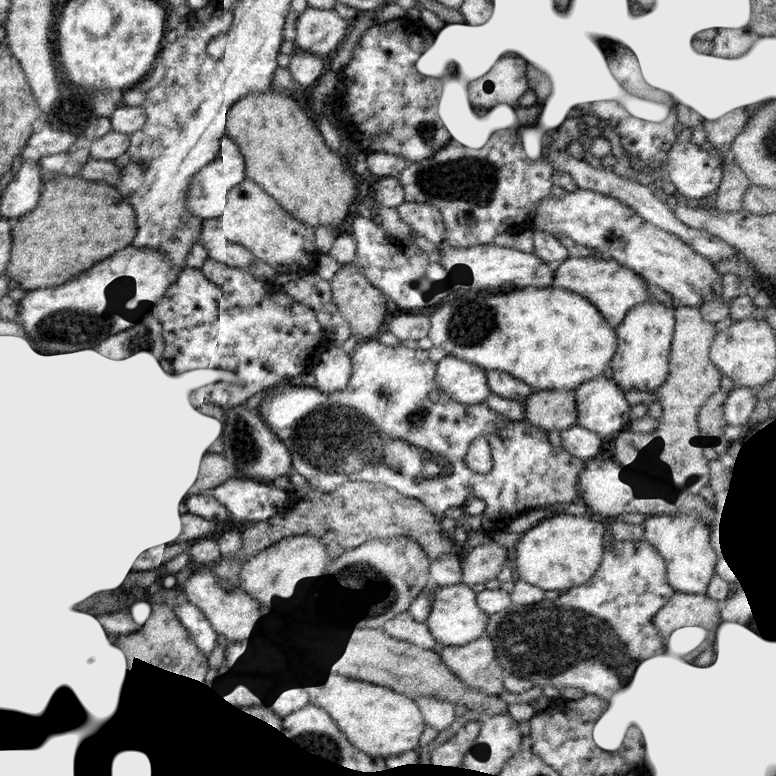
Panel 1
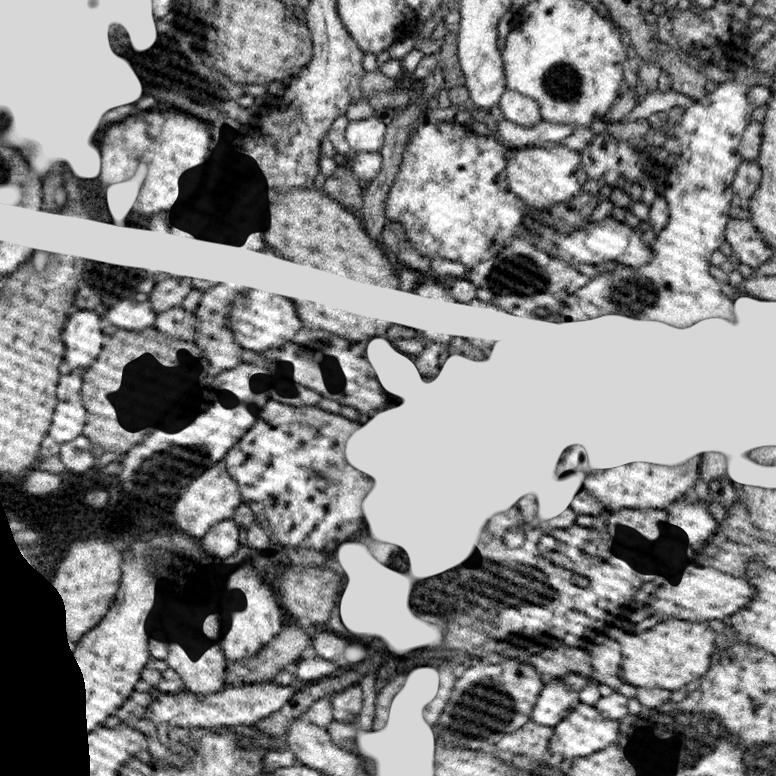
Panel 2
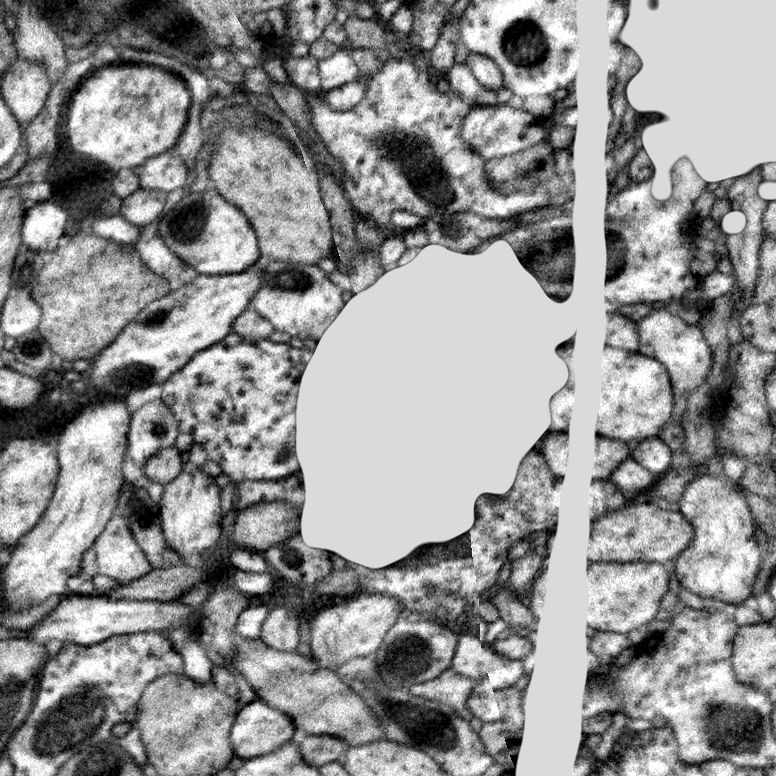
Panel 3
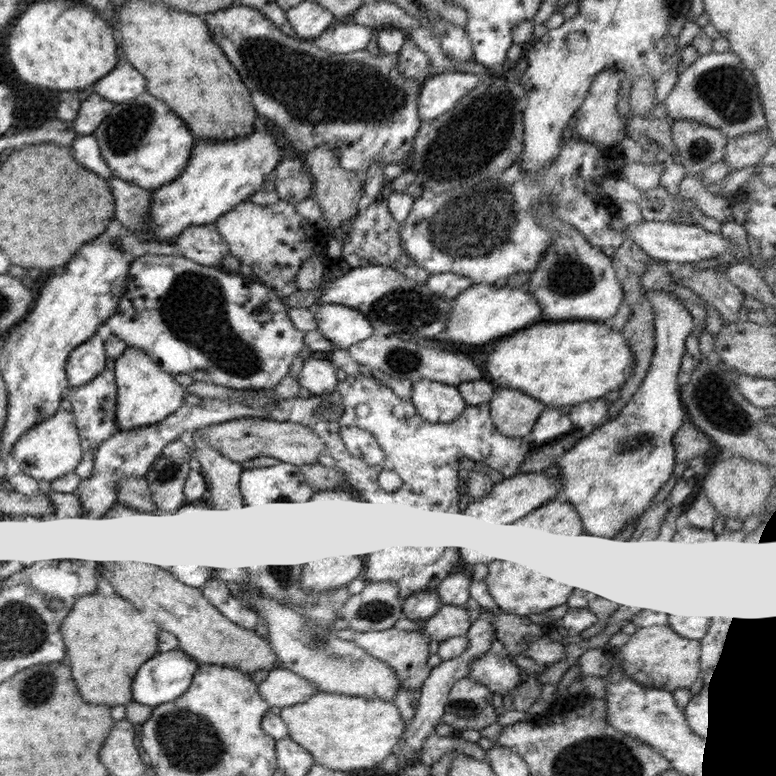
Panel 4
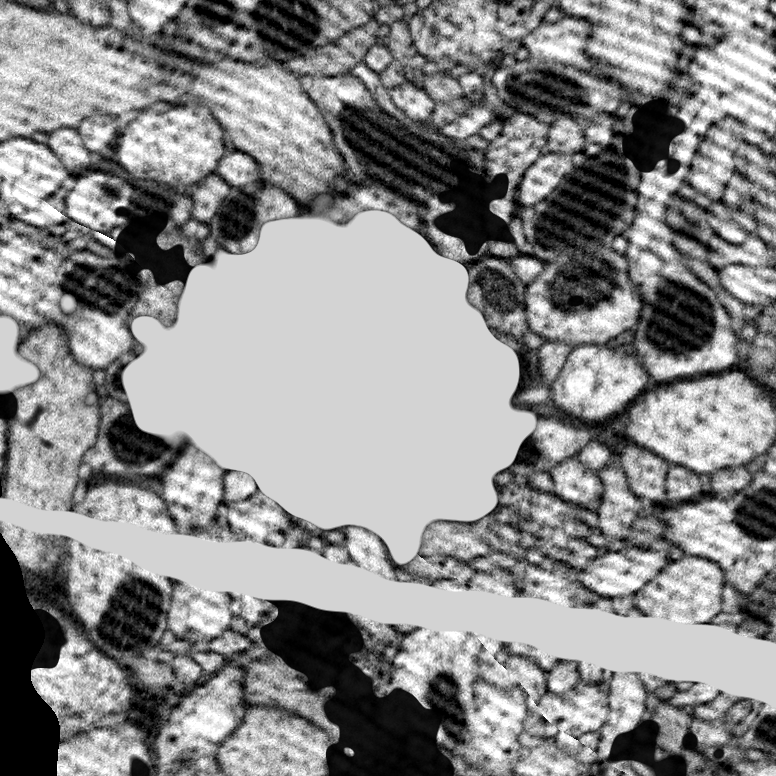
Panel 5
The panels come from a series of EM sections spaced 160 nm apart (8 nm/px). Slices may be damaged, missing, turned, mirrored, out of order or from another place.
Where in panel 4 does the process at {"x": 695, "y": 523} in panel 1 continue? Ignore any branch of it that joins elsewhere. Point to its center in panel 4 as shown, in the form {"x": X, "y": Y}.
{"x": 614, "y": 471}

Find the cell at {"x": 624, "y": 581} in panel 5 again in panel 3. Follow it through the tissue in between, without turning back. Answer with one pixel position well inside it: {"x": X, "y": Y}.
{"x": 645, "y": 532}

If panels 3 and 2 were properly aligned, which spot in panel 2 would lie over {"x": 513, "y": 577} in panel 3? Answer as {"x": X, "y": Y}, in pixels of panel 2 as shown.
{"x": 600, "y": 643}

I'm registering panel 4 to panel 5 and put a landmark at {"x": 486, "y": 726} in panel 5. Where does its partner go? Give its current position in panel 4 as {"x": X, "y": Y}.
{"x": 323, "y": 614}

